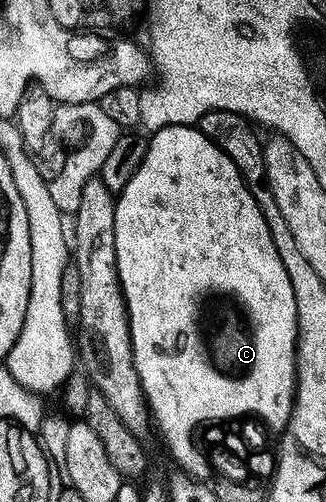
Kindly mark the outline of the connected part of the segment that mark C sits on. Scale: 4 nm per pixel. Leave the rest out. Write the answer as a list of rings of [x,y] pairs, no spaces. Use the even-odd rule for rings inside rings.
[[[197,125],[169,126],[163,130],[155,130],[149,135],[147,152],[139,170],[135,172],[114,203],[116,212],[116,260],[118,261],[118,279],[122,285],[122,299],[126,302],[126,319],[130,321],[130,339],[134,353],[134,367],[140,376],[142,391],[146,393],[146,405],[150,407],[156,430],[162,433],[164,441],[170,445],[174,458],[185,473],[194,476],[197,470],[207,469],[204,456],[195,448],[193,442],[194,426],[203,416],[234,414],[244,410],[261,411],[269,417],[275,431],[286,429],[286,421],[294,409],[294,353],[298,339],[298,321],[296,320],[296,296],[292,296],[292,280],[288,280],[288,272],[284,272],[284,264],[280,264],[280,252],[276,252],[276,244],[272,244],[272,232],[268,232],[268,224],[264,220],[264,212],[256,204],[252,192],[240,176],[236,164],[214,143],[209,136],[202,133]],[[202,210],[202,266],[194,266],[190,257],[194,250],[186,246],[186,218]]]

